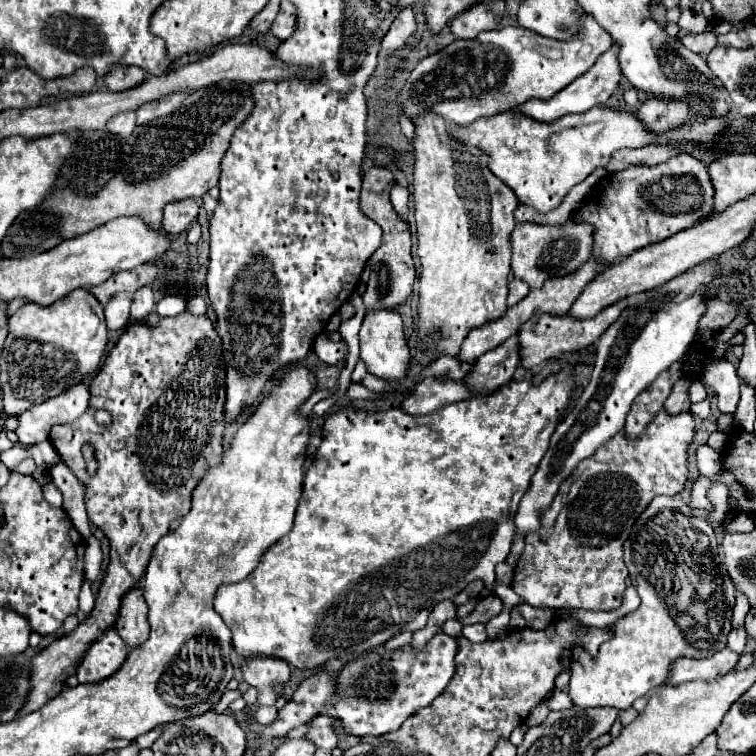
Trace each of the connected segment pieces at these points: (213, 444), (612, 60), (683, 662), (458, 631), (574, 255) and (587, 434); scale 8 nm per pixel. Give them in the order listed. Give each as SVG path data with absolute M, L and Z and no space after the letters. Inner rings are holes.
M184 312L174 318L160 318L158 326L148 326L142 322L132 324L106 356L102 370L92 378L88 386L88 410L76 422L54 426L50 430L50 442L54 444L56 452L86 484L86 510L90 520L110 540L110 564L90 618L86 618L74 632L58 638L32 658L30 694L26 696L26 706L22 706L18 716L26 716L28 712L42 708L42 702L48 702L62 690L64 680L76 672L76 666L80 664L88 644L94 642L108 626L114 624L120 598L132 586L138 586L140 576L144 574L150 562L154 546L162 536L168 534L172 520L176 520L178 516L186 516L190 512L190 494L194 492L194 486L198 486L200 478L206 474L206 470L210 470L210 466L218 466L224 450L222 406L226 400L220 348L222 340L216 334L214 324L206 316L192 316L190 312ZM96 410L110 412L112 424L100 426L94 420ZM84 444L90 444L94 448L94 456L98 462L98 470L94 476L86 476L84 472L84 458L80 452Z
M612 46L608 52L604 52L596 60L596 64L590 70L586 70L572 84L562 88L554 98L548 98L546 102L538 102L538 98L536 98L534 102L526 102L526 106L518 106L516 112L524 114L536 122L554 122L566 114L588 112L594 106L606 106L608 98L614 94L620 80L622 80L622 72L620 72L620 64L618 64L618 46Z
M724 648L722 652L716 652L710 658L678 658L672 662L670 666L670 674L666 678L668 686L676 686L688 680L704 680L710 682L714 678L722 678L722 674L728 674L734 664L738 662L738 654L730 652L728 648Z
M446 620L444 624L442 624L442 632L446 632L448 636L454 636L454 638L458 638L458 636L462 636L462 628L464 628L464 624L460 622L460 620Z
M572 220L562 226L516 224L514 234L510 236L510 248L512 248L510 270L514 278L522 278L534 290L534 288L542 288L542 284L550 278L562 278L562 276L572 274L586 260L590 260L592 232L594 232L592 226L584 222L574 224Z
M706 262L654 288L652 292L648 290L632 296L620 318L600 336L590 384L584 388L576 406L556 428L554 436L550 438L550 448L520 500L514 518L518 534L526 536L540 530L540 512L550 508L554 494L558 494L562 482L570 478L574 466L590 458L600 446L614 438L614 434L624 428L624 418L636 396L646 390L646 386L650 386L658 374L684 358L686 348L694 340L698 318L704 314L704 288L714 276L714 262Z

